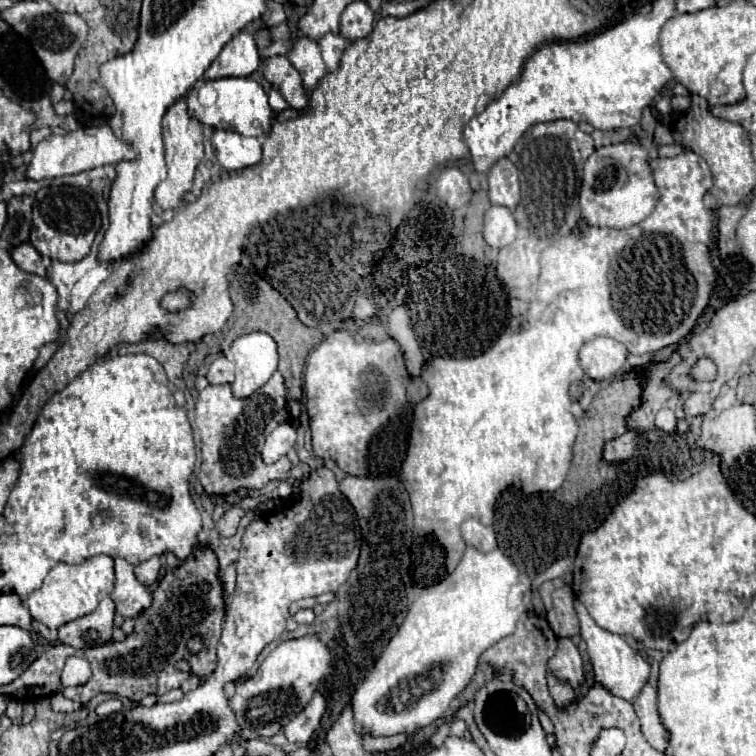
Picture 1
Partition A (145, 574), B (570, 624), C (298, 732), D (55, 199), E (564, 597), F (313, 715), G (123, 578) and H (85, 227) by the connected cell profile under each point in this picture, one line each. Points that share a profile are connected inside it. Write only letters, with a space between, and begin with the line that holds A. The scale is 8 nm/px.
A
B E
C F
D H
G

